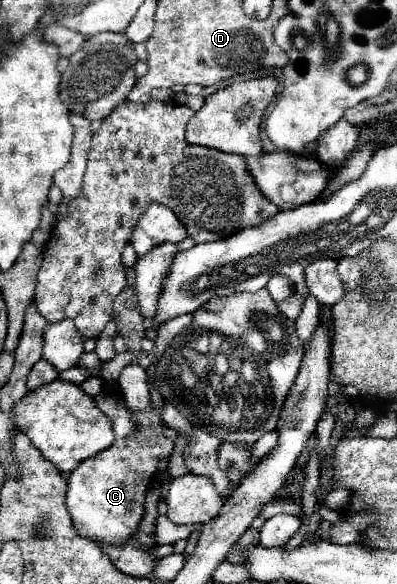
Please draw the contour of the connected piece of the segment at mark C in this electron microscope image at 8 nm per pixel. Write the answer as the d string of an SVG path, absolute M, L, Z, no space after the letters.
M105 391L95 397L95 403L111 419L115 431L115 443L95 457L81 461L71 473L67 485L67 509L71 513L73 525L79 535L91 541L103 541L109 545L123 545L137 527L145 513L145 495L151 479L157 473L157 465L169 459L173 451L173 441L167 437L145 437L135 431L135 423L129 417L125 401L121 401L113 391Z

